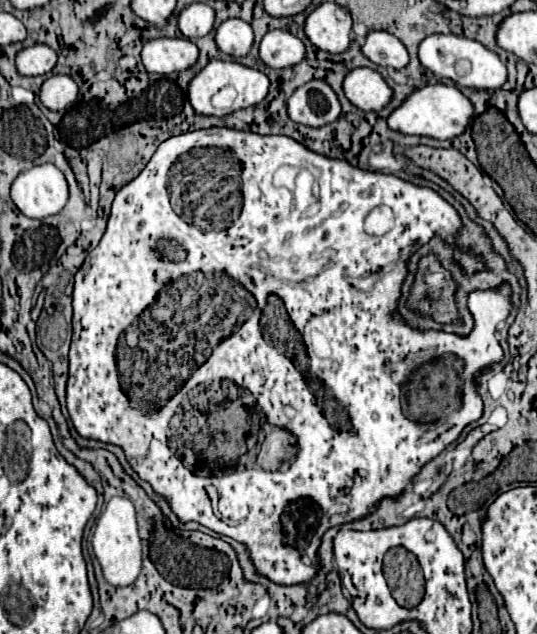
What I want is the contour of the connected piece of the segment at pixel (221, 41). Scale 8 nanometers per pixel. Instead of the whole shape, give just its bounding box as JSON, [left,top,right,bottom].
[215,19,253,57]

